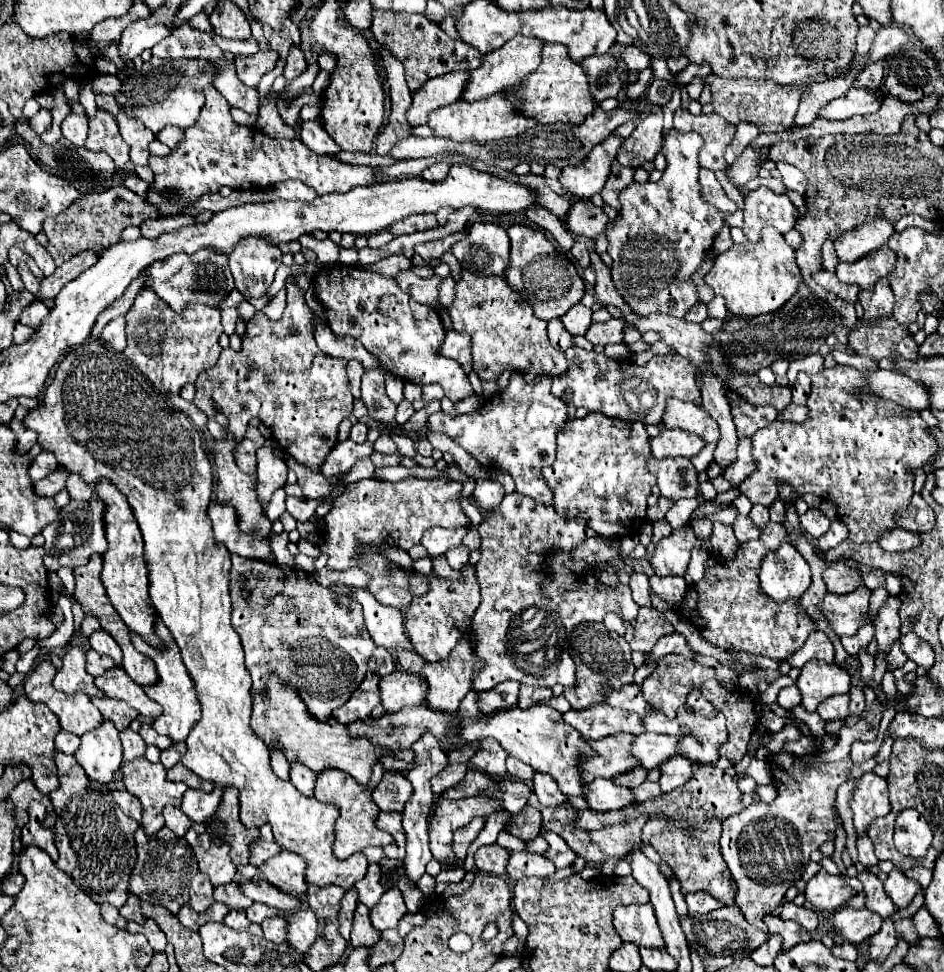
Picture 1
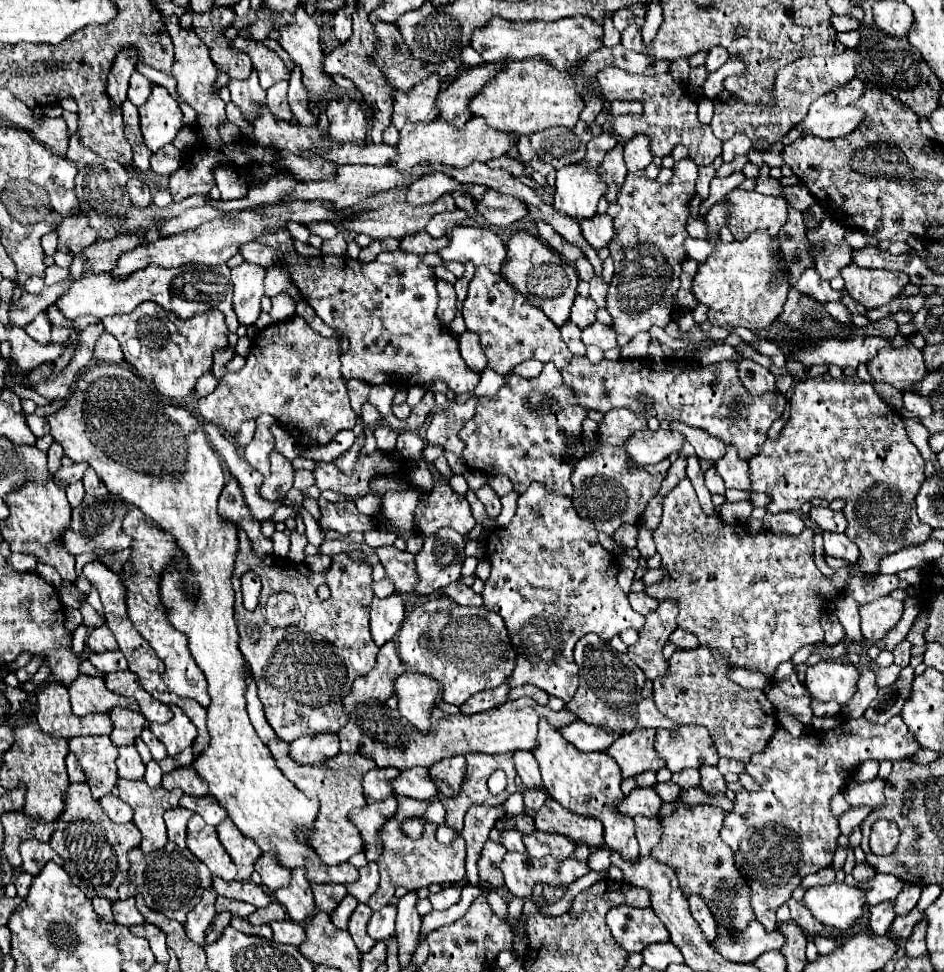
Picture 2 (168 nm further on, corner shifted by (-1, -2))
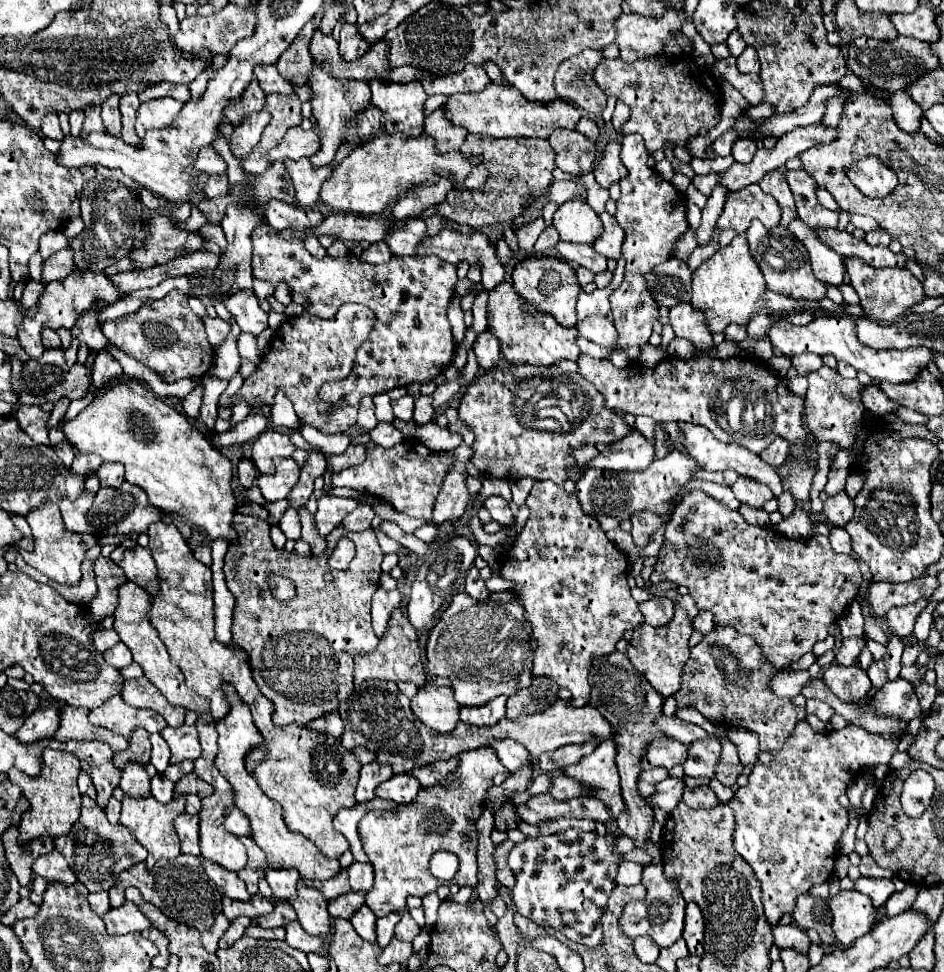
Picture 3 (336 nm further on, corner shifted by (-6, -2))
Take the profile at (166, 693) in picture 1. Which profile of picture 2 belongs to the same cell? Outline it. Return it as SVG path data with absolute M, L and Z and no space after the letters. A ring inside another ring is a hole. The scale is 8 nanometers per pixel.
M171 705L171 711L175 713L175 717L169 723L163 723L163 725L151 723L151 733L167 747L167 755L175 757L185 747L193 745L193 741L197 737L197 729L191 723L191 719L179 707Z

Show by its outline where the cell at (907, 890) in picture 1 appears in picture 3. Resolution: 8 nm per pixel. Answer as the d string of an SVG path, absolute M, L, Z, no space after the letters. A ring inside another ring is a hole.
M860 877L854 883L854 889L868 895L874 907L882 907L890 899L890 895L896 891L892 879L868 879L868 877Z

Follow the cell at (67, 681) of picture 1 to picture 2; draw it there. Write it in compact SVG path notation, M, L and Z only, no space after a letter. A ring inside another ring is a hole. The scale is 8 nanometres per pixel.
M81 675L69 685L71 707L77 717L89 713L109 713L115 707L125 707L131 711L139 711L139 703L129 697L119 697L105 687L105 681L99 677Z

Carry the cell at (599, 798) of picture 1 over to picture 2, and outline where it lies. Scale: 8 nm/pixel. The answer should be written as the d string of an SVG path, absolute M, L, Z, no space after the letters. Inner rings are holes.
M635 787L631 795L617 805L617 809L629 817L635 817L635 815L657 817L661 805L663 805L663 799L657 795L655 787Z

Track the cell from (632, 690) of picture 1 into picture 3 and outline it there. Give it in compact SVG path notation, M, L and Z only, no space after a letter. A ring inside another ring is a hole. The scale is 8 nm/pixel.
M660 715L656 719L656 727L666 735L666 737L672 737L672 739L678 739L686 745L690 745L692 741L696 739L702 739L706 737L706 731L700 729L698 725L694 723L688 723L688 721L682 721L678 717L666 717L666 715Z

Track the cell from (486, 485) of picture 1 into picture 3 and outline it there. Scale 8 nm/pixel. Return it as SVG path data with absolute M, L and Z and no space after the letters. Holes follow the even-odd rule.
M500 495L488 497L484 501L484 507L490 511L490 515L496 523L502 523L502 525L512 525L514 523L514 513L512 513L510 505Z

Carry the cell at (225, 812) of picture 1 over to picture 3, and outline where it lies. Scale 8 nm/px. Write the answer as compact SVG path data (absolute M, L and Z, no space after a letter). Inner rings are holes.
M238 837L238 839L244 843L246 853L248 853L248 863L238 875L244 879L246 889L254 895L254 893L258 893L258 879L264 877L268 863L264 857L264 851L254 843L254 839L250 839L250 837Z

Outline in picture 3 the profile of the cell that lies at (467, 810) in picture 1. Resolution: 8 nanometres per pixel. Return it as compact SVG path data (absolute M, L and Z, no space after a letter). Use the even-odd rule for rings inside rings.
M492 747L464 751L460 753L460 767L452 777L434 787L420 789L412 803L398 805L394 811L384 811L380 815L370 811L360 821L362 847L376 875L372 891L366 893L366 905L374 911L376 917L384 917L390 911L400 911L404 909L408 895L424 897L436 891L440 885L476 887L478 835L474 821L482 811L484 793L494 785L494 775L502 771L504 767ZM436 851L450 851L460 857L460 867L454 879L442 881L430 873L428 861Z

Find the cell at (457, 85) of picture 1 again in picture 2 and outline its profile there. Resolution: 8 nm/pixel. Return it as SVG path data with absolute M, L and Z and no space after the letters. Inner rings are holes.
M429 75L409 91L393 91L391 123L401 129L407 121L423 123L435 117L435 97L439 93L439 77Z

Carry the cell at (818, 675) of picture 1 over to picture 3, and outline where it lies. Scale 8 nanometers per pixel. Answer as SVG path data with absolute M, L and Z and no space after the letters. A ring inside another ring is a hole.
M832 663L824 675L822 681L828 685L828 689L840 697L844 703L856 703L860 697L864 697L872 683L866 675L866 671L862 671L856 665L840 665L840 663Z

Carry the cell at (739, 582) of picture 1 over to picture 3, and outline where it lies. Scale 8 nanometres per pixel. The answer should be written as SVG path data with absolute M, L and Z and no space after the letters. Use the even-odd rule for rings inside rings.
M692 489L680 499L668 519L664 543L650 581L674 581L686 587L698 609L706 609L714 615L716 627L734 627L738 633L754 637L764 653L764 661L776 669L786 669L792 661L812 651L816 641L828 637L828 625L838 621L846 605L854 601L862 585L862 573L852 557L832 553L828 537L824 535L814 535L804 541L786 539L774 529L746 523L738 511L730 511L704 491Z

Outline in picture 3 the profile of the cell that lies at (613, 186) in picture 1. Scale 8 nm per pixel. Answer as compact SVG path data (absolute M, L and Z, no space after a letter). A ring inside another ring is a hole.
M612 141L606 145L604 157L596 163L594 177L596 177L598 185L602 185L604 189L610 189L610 185L618 183L626 175L628 175L628 171L620 159L620 143Z

